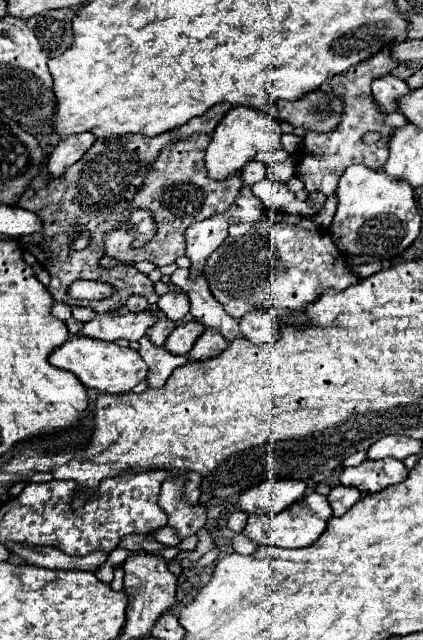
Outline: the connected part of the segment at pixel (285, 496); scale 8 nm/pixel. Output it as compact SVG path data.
M266 480L240 494L238 506L248 514L278 514L304 496L304 490L306 484L300 480Z

